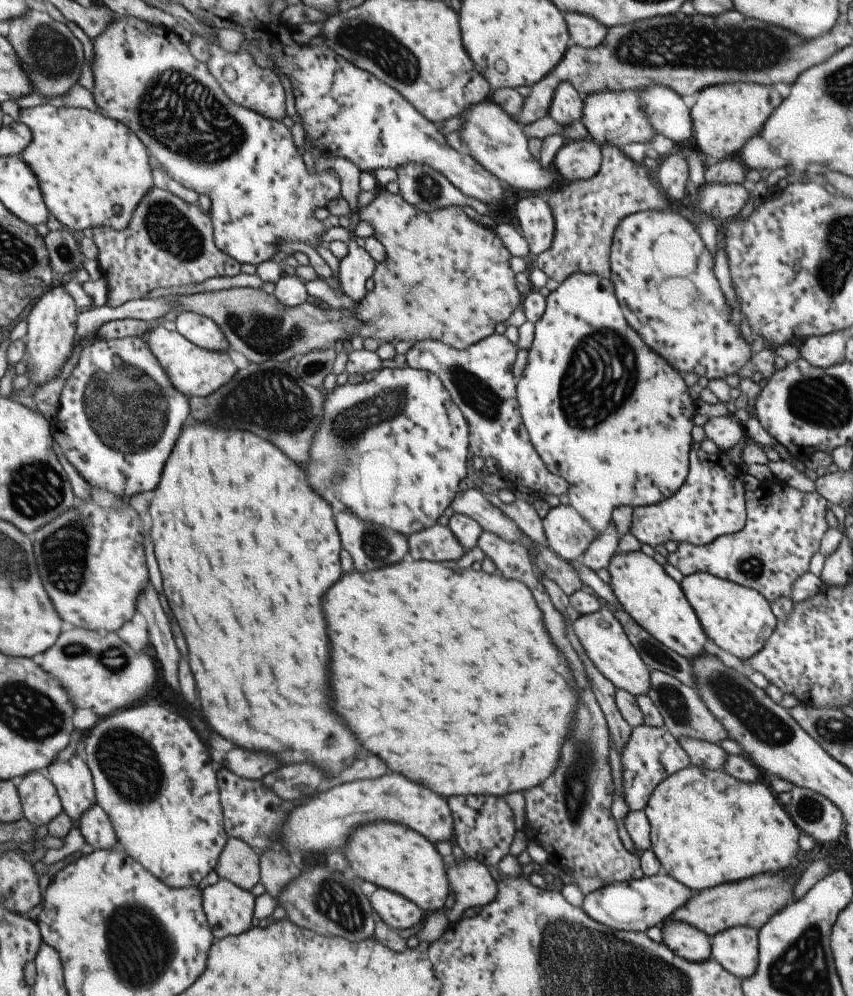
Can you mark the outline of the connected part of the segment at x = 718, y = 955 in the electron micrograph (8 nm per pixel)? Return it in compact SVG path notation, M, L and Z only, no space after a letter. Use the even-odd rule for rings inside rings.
M746 925L727 928L709 938L710 959L729 974L745 979L753 976L758 962L758 930Z

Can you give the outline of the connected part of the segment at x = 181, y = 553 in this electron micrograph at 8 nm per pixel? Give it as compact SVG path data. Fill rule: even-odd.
M189 424L187 428L181 430L177 442L175 442L175 448L171 450L165 466L163 466L163 472L161 472L161 480L157 484L157 488L152 491L151 502L149 502L149 516L151 516L151 540L155 544L155 558L157 558L157 564L159 564L159 570L161 570L161 580L163 580L163 592L167 596L167 604L185 636L185 642L187 642L187 650L189 650L189 666L191 666L191 672L193 672L193 678L195 678L195 686L199 690L199 702L201 702L201 712L205 716L205 720L209 722L209 726L223 738L227 740L233 740L239 748L245 748L245 750L255 750L255 752L271 752L271 754L277 754L279 760L285 760L285 762L313 762L315 766L323 768L325 772L339 772L341 768L345 768L347 764L351 764L353 760L353 754L357 750L357 742L353 738L353 734L341 724L341 720L329 710L329 694L327 694L327 634L325 634L325 620L321 616L321 610L319 610L319 604L321 604L321 594L333 584L339 580L341 576L341 568L339 568L339 536L337 536L337 530L335 530L335 524L333 524L333 516L331 516L331 508L325 500L321 500L321 496L317 496L315 492L311 492L307 480L305 480L305 472L295 464L291 462L289 458L283 456L283 452L279 448L273 448L273 444L269 444L267 440L261 440L257 436L253 436L251 432L239 432L239 430L223 430L223 428L213 428L211 424Z

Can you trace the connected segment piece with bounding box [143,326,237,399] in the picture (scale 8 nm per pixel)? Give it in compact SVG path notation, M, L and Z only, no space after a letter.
M163 326L149 328L143 336L143 342L149 348L151 356L157 360L157 364L163 368L173 390L177 390L187 399L192 396L208 396L211 392L216 392L221 384L227 384L227 380L231 380L231 376L237 370L226 351L209 352L203 348L197 348L189 340L185 340L181 334L176 331L169 332Z

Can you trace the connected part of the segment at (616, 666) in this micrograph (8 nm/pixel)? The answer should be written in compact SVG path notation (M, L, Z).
M601 606L595 613L580 615L573 620L573 632L583 646L583 651L597 671L609 680L616 689L625 690L633 697L647 694L649 690L649 669L641 660L636 649L623 633L621 624L615 619L607 606Z

